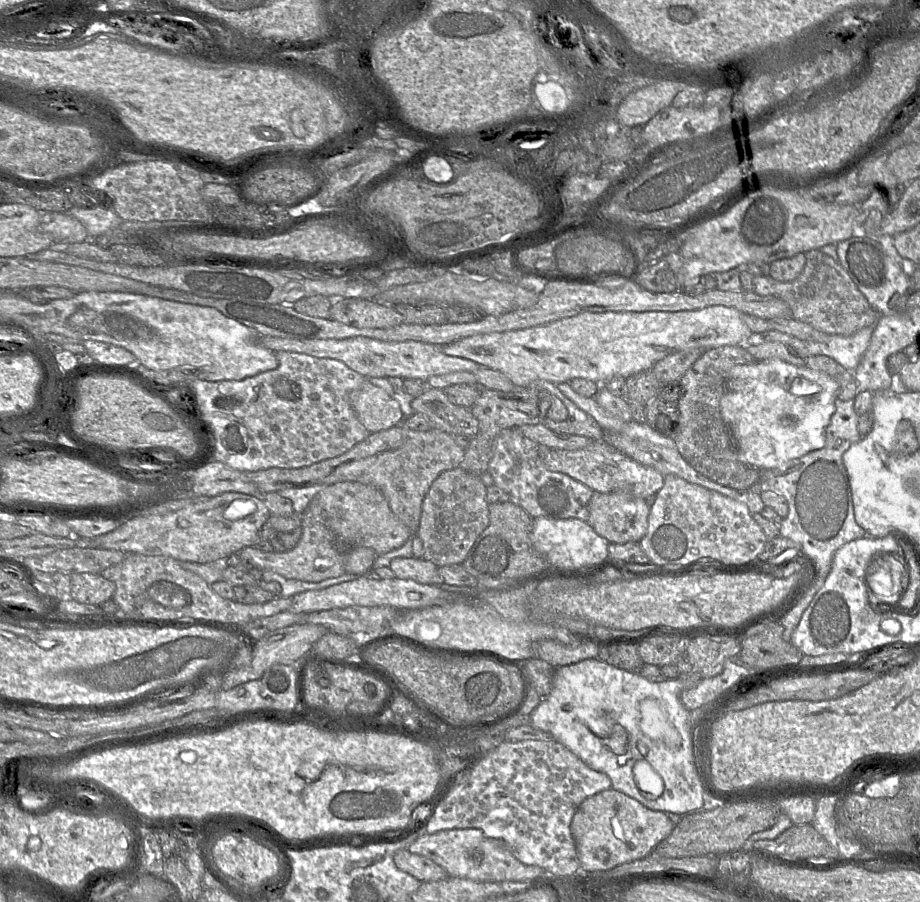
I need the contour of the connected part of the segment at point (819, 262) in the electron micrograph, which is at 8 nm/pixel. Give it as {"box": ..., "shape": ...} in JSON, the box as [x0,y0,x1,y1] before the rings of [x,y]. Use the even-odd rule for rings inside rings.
{"box":[754,249,880,336],"shape":[[[812,249],[804,253],[805,267],[800,275],[790,282],[781,282],[771,276],[754,276],[754,291],[761,296],[775,296],[785,301],[793,319],[809,324],[827,335],[849,336],[857,331],[876,325],[880,315],[856,287],[840,263]]]}

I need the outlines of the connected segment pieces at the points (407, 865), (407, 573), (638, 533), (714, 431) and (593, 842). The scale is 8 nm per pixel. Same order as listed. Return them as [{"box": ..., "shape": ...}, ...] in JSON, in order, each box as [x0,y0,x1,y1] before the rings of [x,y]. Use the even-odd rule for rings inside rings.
[{"box":[394,850,449,882],"shape":[[[398,850],[394,854],[395,865],[420,882],[440,881],[449,877],[447,871],[431,859],[408,850]]]},{"box":[390,558,444,586],"shape":[[[401,558],[391,560],[390,569],[399,579],[413,580],[420,584],[440,586],[444,584],[438,567],[424,558]]]},{"box":[588,491,650,544],"shape":[[[622,491],[610,493],[594,492],[588,503],[588,523],[597,534],[610,543],[624,544],[640,542],[647,531],[650,507],[646,499],[635,497]]]},{"box":[675,346,761,490],"shape":[[[721,346],[705,351],[680,380],[683,395],[678,402],[680,425],[679,434],[675,438],[677,449],[697,472],[736,490],[748,490],[760,482],[761,470],[739,459],[736,441],[721,414],[721,398],[726,390],[730,370],[737,365],[756,361],[745,347]]]},{"box":[571,788,673,873],"shape":[[[613,788],[584,800],[571,820],[581,873],[600,873],[649,855],[673,831],[665,812],[648,809],[637,800]]]}]

